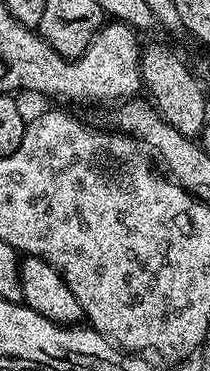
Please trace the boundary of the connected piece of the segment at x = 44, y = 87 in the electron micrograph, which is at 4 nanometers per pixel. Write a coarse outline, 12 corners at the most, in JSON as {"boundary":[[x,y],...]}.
{"boundary":[[133,26],[33,65],[31,95],[112,106],[143,89]]}

